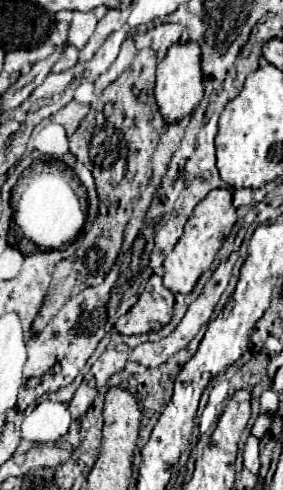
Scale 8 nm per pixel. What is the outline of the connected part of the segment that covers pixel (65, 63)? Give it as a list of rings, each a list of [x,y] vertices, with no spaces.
[[[67,45],[63,55],[61,55],[61,59],[53,65],[53,73],[61,73],[61,71],[71,69],[77,63],[77,55],[79,55],[79,51],[73,45]]]

